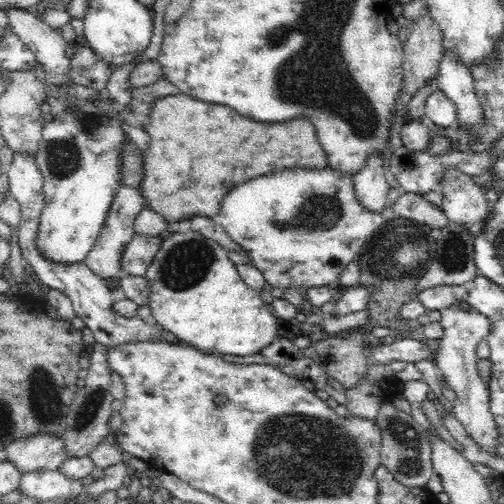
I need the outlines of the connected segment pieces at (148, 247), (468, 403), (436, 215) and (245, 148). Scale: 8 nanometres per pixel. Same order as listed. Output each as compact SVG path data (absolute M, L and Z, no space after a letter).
M134 232L121 255L121 277L145 277L148 268L162 248L163 239L159 236L146 236Z
M454 303L450 308L442 309L441 312L441 326L444 328L444 336L438 340L439 347L433 357L436 370L443 376L446 386L457 395L456 402L452 404L456 420L462 424L478 446L495 452L494 446L501 438L496 431L496 423L494 423L494 417L489 409L487 386L477 371L475 353L477 344L488 337L494 323L474 309L470 312L460 310L457 303Z
M404 193L394 201L393 211L396 217L414 219L416 222L424 223L431 229L442 228L448 221L446 215L421 194Z
M187 94L165 96L153 102L150 123L145 126L150 135L149 149L144 158L144 180L141 195L146 200L147 208L158 211L169 224L175 221L188 221L192 216L215 218L219 214L220 200L230 188L264 176L266 172L278 172L284 168L326 168L325 150L318 144L314 126L304 118L292 118L278 124L262 124L248 118L242 118L232 108L223 104L204 104L192 100Z

